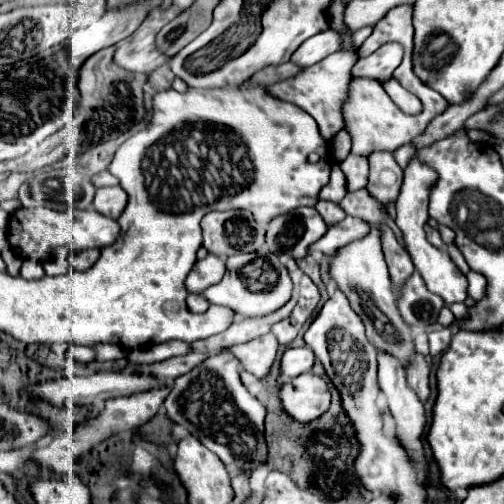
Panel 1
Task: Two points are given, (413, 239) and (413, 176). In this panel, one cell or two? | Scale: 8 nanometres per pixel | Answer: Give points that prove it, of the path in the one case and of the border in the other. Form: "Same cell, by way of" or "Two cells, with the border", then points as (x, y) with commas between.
Same cell, by way of (411, 208)

